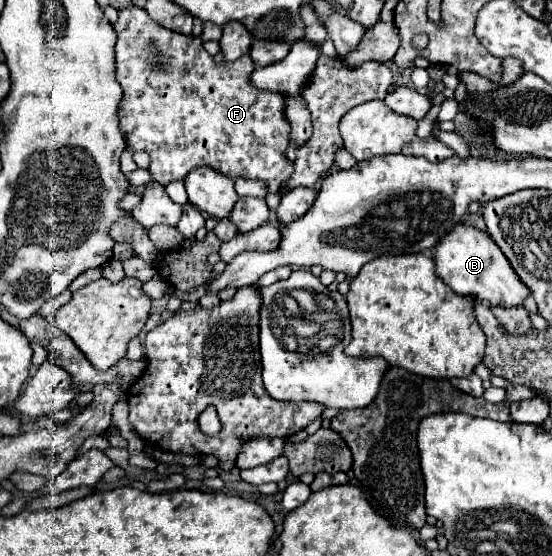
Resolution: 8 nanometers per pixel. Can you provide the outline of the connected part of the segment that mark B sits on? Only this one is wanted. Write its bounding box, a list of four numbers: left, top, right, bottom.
[433,224,531,306]

